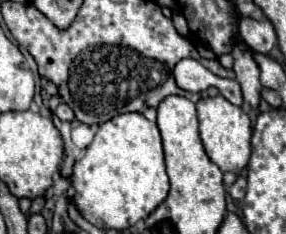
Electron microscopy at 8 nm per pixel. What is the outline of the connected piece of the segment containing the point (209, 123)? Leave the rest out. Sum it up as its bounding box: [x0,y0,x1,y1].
[197,96,251,174]

